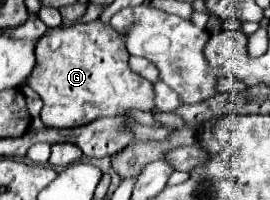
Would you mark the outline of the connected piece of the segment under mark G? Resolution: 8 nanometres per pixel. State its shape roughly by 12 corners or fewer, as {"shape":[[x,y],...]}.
{"shape":[[101,20],[49,28],[27,84],[49,128],[153,110]]}

